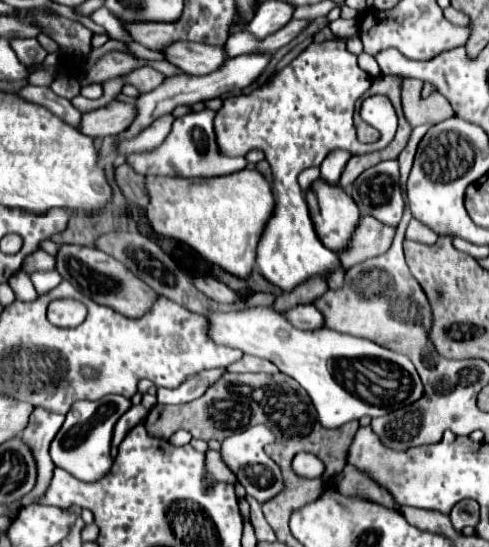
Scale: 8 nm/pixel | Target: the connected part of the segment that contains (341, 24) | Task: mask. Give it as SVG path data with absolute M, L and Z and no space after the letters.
M337 18L333 22L329 22L329 28L333 30L335 38L349 38L357 34L357 20L345 20L345 18Z

